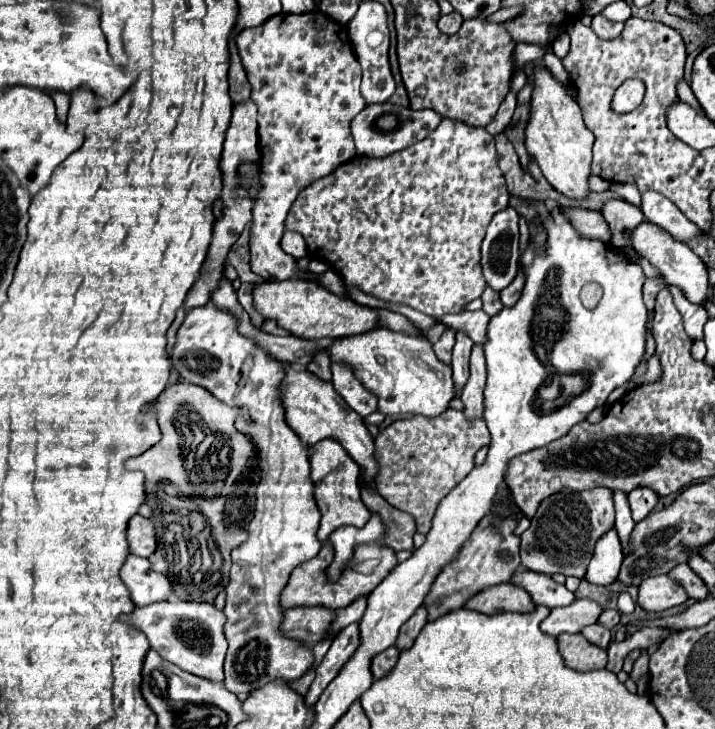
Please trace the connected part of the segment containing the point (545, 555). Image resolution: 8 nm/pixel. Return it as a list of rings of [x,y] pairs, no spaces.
[[[590,489],[590,491],[580,491],[580,493],[554,493],[552,497],[544,499],[538,513],[530,521],[530,527],[522,533],[520,537],[520,557],[522,565],[530,571],[544,573],[544,575],[554,575],[562,573],[566,577],[578,577],[584,579],[586,567],[594,555],[594,545],[596,541],[608,533],[608,529],[614,527],[614,501],[612,501],[612,491],[610,489]]]

